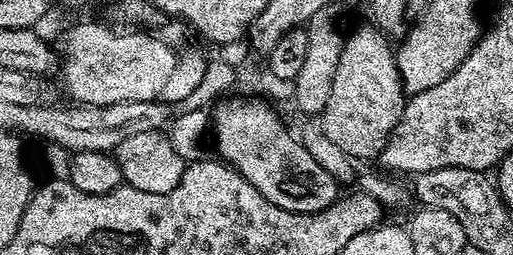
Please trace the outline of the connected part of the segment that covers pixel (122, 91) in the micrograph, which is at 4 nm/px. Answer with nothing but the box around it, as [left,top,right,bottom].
[59,21,207,106]

